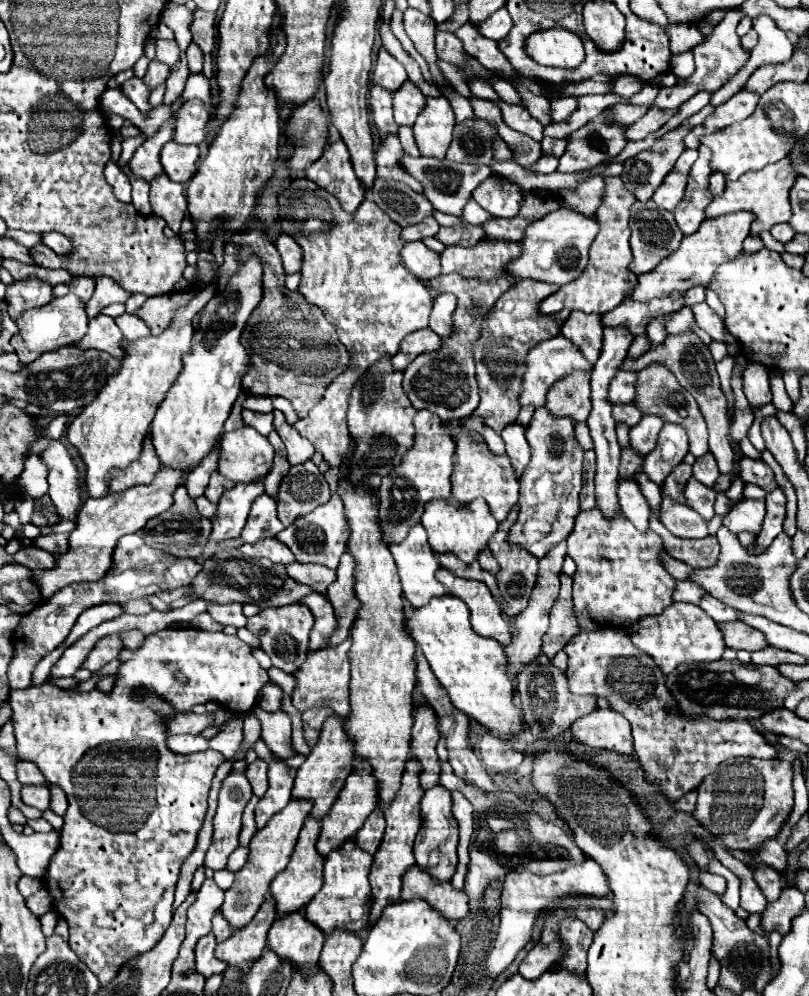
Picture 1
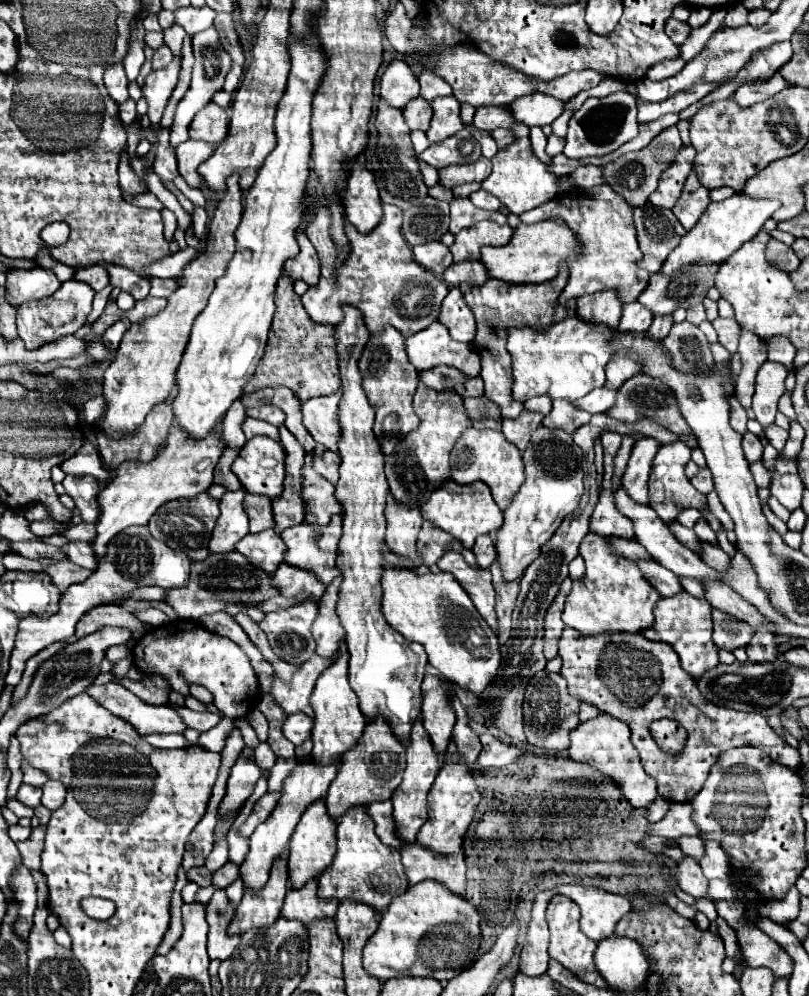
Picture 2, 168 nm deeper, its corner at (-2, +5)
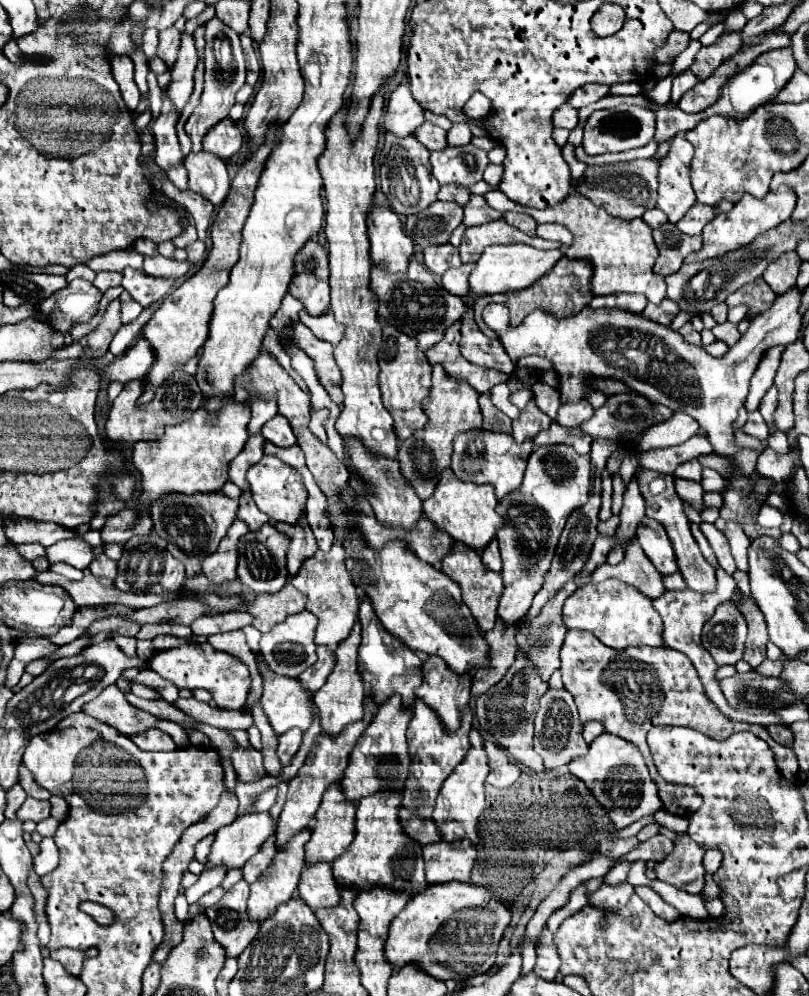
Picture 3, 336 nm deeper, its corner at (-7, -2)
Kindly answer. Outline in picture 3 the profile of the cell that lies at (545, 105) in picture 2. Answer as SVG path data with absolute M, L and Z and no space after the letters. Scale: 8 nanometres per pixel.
M563 104L555 114L553 114L553 124L557 128L567 128L567 130L573 130L577 126L577 110L569 104Z

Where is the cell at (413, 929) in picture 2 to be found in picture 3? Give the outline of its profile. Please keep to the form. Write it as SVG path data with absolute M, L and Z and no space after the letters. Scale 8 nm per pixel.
M473 882L431 884L415 894L393 918L385 956L395 966L417 964L437 980L467 980L487 974L495 966L497 946L509 926L509 906L495 898L485 886Z

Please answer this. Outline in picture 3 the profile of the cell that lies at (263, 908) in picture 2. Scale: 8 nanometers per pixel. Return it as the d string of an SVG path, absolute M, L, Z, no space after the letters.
M303 828L303 832L295 834L289 842L285 842L279 852L275 854L275 858L271 860L269 868L259 876L257 882L251 884L251 896L249 896L249 904L247 904L247 914L251 920L265 920L269 918L269 914L279 906L285 904L293 898L293 894L297 892L297 884L299 884L299 874L305 866L305 844L309 842L311 828Z

